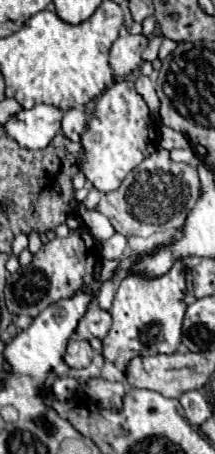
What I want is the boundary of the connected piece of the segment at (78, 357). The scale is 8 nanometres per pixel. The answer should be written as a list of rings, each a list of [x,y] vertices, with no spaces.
[[[71,337],[69,343],[67,343],[67,351],[63,355],[65,363],[69,367],[87,367],[91,363],[91,357],[93,357],[93,349],[89,345],[89,341],[83,341],[83,339],[75,339]]]

